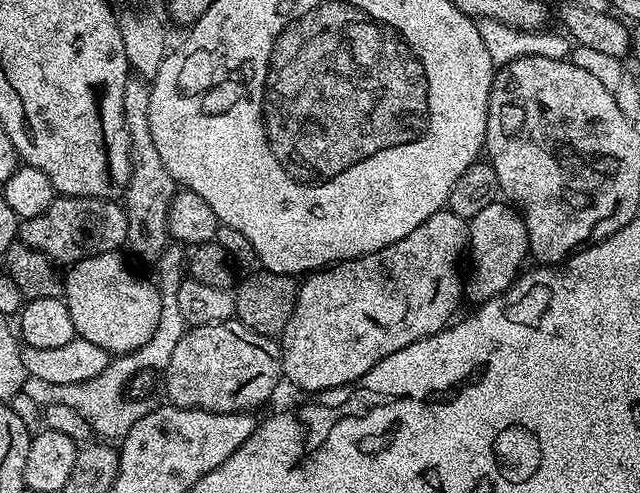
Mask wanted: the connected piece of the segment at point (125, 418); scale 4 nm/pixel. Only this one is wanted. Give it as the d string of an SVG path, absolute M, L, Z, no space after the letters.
M172 241L150 265L150 271L152 271L150 281L156 285L156 291L162 301L162 310L158 317L158 327L146 345L142 345L140 349L131 351L129 354L111 358L106 369L88 381L69 385L50 385L48 381L28 375L21 392L30 396L42 407L53 405L74 409L82 419L89 423L90 428L99 438L110 441L122 439L152 408L150 403L147 404L142 400L145 398L128 399L126 397L127 385L129 387L137 374L145 374L155 371L154 369L164 370L168 366L171 354L174 353L175 346L187 330L187 323L182 317L182 309L178 304L179 286L186 277L187 256L187 246Z

